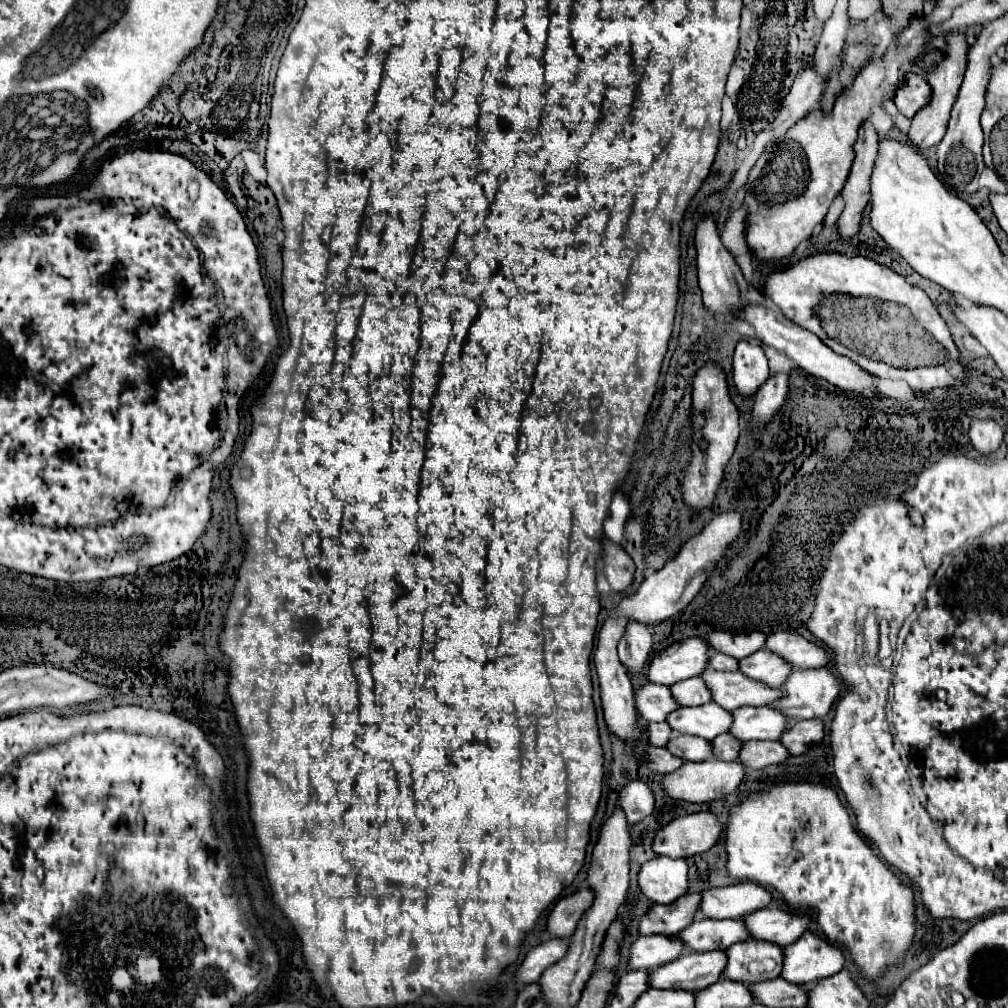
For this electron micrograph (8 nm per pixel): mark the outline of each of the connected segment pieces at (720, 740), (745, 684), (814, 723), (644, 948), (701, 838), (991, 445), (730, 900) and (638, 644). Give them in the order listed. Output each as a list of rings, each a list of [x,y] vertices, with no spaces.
[[[729,733],[717,735],[717,739],[711,739],[711,743],[713,743],[713,757],[721,761],[735,761],[741,749],[741,741],[737,741]]]
[[[705,669],[699,677],[709,687],[713,701],[719,703],[719,707],[725,707],[727,711],[733,711],[741,705],[761,707],[783,695],[781,689],[777,691],[759,681],[753,681],[753,679],[745,677],[741,671],[721,673],[721,671]]]
[[[809,719],[809,721],[797,721],[791,725],[785,735],[781,735],[781,743],[791,755],[801,755],[805,749],[813,743],[819,743],[823,739],[823,721],[821,719]]]
[[[649,935],[639,937],[631,945],[627,969],[655,969],[673,959],[677,959],[685,951],[685,945],[675,937],[667,935]]]
[[[713,813],[685,815],[657,829],[651,849],[657,855],[685,859],[711,849],[721,837],[721,823]]]
[[[975,419],[969,427],[971,443],[981,453],[993,453],[1003,439],[1001,427],[993,419]]]
[[[743,881],[727,887],[707,889],[701,893],[697,917],[705,919],[741,919],[751,911],[763,909],[771,903],[767,889],[753,881]]]
[[[631,621],[625,627],[625,635],[619,641],[619,659],[627,667],[627,673],[639,675],[649,659],[651,651],[651,633],[645,623]]]

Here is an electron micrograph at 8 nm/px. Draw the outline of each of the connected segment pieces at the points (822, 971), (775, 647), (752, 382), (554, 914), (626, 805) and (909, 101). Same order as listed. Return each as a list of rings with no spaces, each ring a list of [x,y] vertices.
[[[803,933],[797,943],[783,947],[783,955],[785,955],[783,971],[779,977],[783,977],[789,983],[795,983],[795,985],[809,985],[819,979],[825,979],[827,975],[835,975],[837,971],[843,969],[843,953],[815,933]]]
[[[789,631],[767,635],[765,649],[781,655],[793,669],[817,669],[827,663],[827,655],[817,643]]]
[[[741,339],[733,357],[733,381],[741,395],[753,395],[769,377],[767,357],[761,345]]]
[[[581,889],[573,895],[563,897],[561,901],[557,901],[553,911],[547,915],[545,929],[559,939],[563,937],[569,939],[577,927],[577,921],[589,909],[591,903],[593,903],[593,891],[589,889]]]
[[[631,781],[617,793],[617,807],[625,813],[629,825],[639,823],[653,811],[653,793],[643,781]]]
[[[907,73],[905,83],[895,91],[893,101],[905,117],[913,119],[913,115],[929,101],[929,95],[931,95],[931,89],[929,89],[925,77]]]

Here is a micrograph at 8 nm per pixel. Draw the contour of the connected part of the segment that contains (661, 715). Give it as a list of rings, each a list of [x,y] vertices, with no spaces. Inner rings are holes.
[[[645,685],[635,691],[635,707],[639,715],[649,723],[663,721],[679,705],[671,697],[669,687],[665,685]]]

